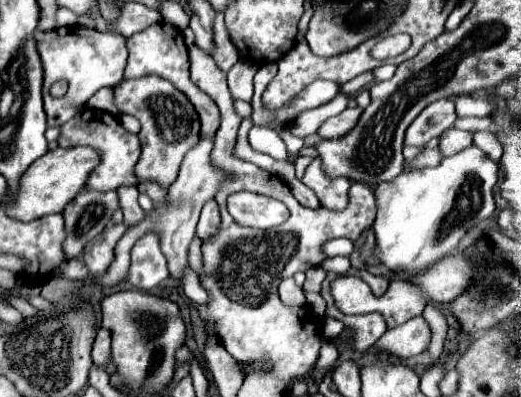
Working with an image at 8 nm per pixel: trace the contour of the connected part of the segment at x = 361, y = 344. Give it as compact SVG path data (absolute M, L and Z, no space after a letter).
M327 273L325 281L323 281L323 289L321 289L321 295L323 299L327 301L327 317L335 317L339 321L345 323L345 327L351 331L351 343L357 351L367 351L369 347L373 347L377 343L377 339L387 331L387 325L383 321L383 315L381 313L369 313L369 315L343 315L331 293L329 293L329 285L331 285L331 279L335 279L337 275L333 273Z

